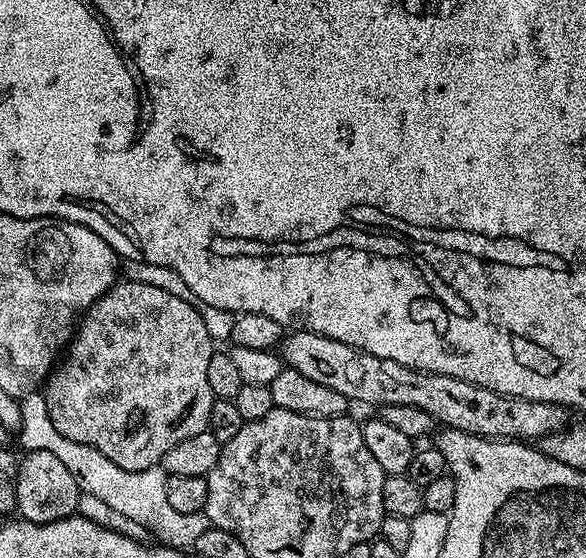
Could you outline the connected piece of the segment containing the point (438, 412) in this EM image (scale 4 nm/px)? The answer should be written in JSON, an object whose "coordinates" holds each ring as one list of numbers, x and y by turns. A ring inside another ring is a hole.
{"coordinates":[[296,328,285,333,282,361,287,369,302,372,302,376,318,384,326,384,326,388,334,388,334,392,342,392,349,403,365,402,373,408,390,404,422,408,422,412,432,417,433,423,458,432,470,432,479,438,539,440,563,431,570,422,569,411,553,402,522,400,518,396,490,392,490,388,482,388,454,376,415,370,406,364,398,364,398,360,374,356,350,344,315,334,313,330]]}

